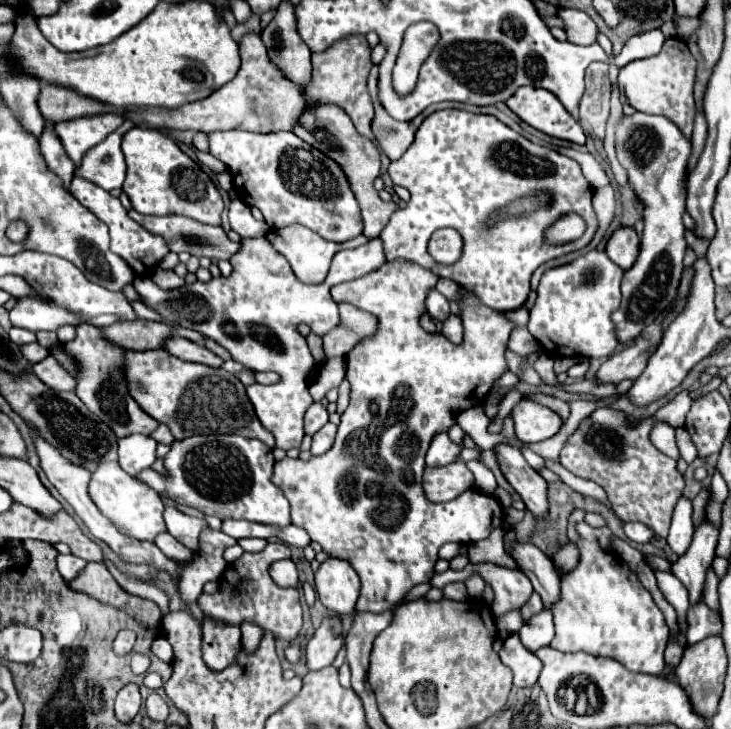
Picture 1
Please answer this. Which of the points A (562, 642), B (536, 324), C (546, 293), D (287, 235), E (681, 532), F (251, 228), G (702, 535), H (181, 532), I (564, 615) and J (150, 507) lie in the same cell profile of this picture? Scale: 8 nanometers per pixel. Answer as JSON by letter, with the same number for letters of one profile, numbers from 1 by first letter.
{"A":1,"B":2,"C":2,"D":3,"E":4,"F":5,"G":6,"H":7,"I":1,"J":8}

